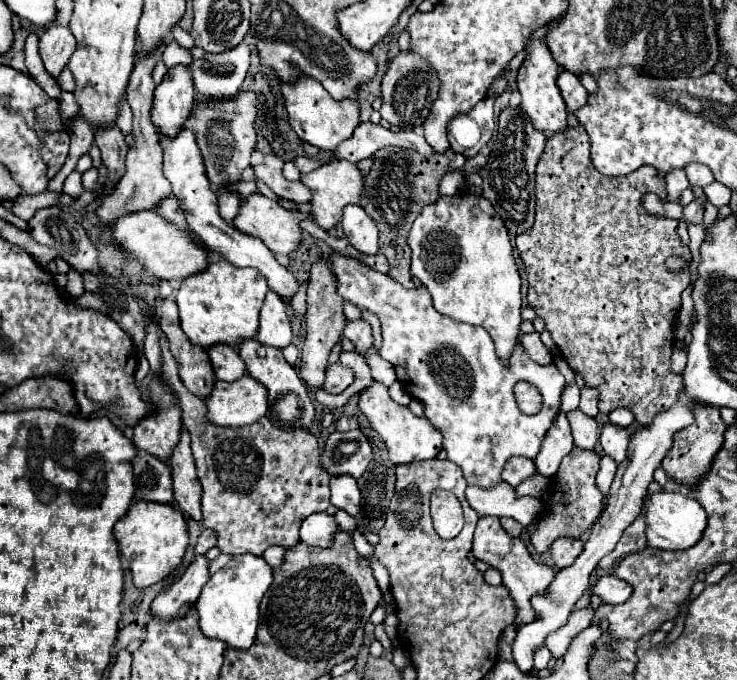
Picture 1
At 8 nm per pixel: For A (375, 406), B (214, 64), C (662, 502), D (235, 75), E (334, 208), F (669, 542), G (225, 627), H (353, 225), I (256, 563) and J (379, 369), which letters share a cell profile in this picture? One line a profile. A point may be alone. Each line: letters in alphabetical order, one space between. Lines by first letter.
A
B D
C F
E
G I
H
J

